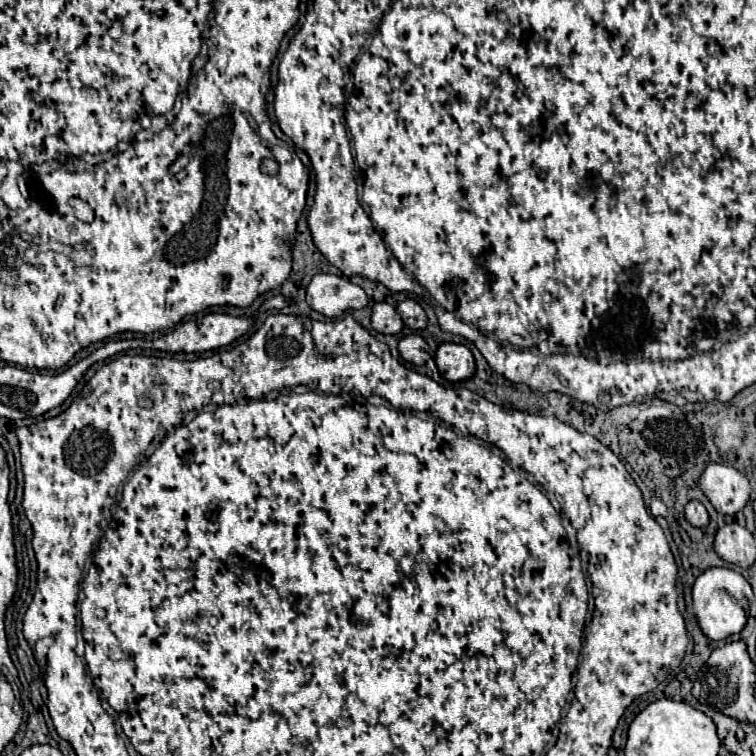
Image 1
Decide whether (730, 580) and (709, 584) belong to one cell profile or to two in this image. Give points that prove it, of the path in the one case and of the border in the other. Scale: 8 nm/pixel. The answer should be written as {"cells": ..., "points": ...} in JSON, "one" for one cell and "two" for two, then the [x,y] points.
{"cells":"one","points":[[719,577]]}

